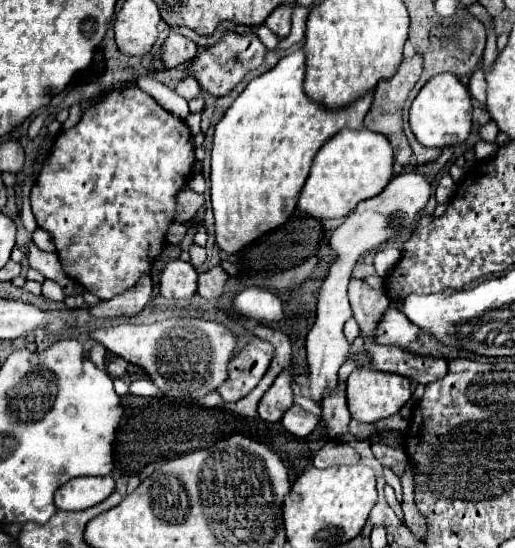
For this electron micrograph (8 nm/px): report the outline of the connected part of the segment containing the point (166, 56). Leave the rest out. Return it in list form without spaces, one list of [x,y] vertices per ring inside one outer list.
[[[170,33],[162,47],[162,61],[166,63],[166,67],[178,67],[186,61],[192,61],[196,57],[196,51],[198,47],[194,41],[180,33]]]

